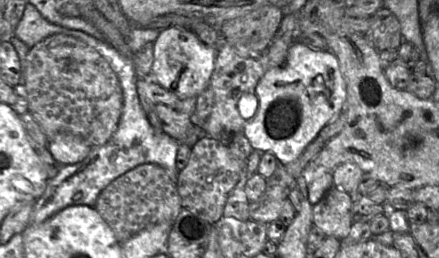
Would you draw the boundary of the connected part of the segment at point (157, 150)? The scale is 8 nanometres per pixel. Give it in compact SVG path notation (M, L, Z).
M71 29L70 35L82 40L83 42L96 49L96 51L98 51L109 62L109 64L117 74L122 87L124 98L122 114L116 131L106 144L99 145L98 147L91 147L89 154L81 162L62 165L58 174L48 181L44 193L34 202L33 209L29 217L29 225L41 224L60 210L71 205L94 206L100 192L107 185L109 185L113 180L123 175L127 171L141 164L152 163L159 165L167 171L172 179L176 180L177 184L177 175L179 171L176 169L176 155L178 147L181 143L164 133L162 127L161 129L156 129L150 123L146 111L144 110L139 100L137 92L137 75L133 66L132 59L128 59L126 56L122 55L109 43L98 40L83 31Z

